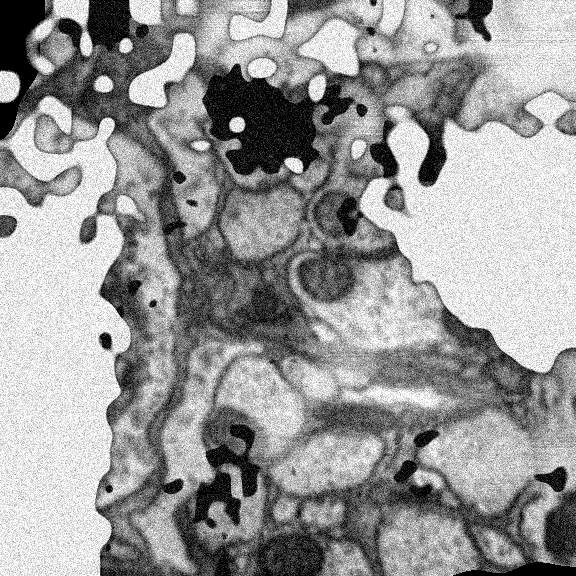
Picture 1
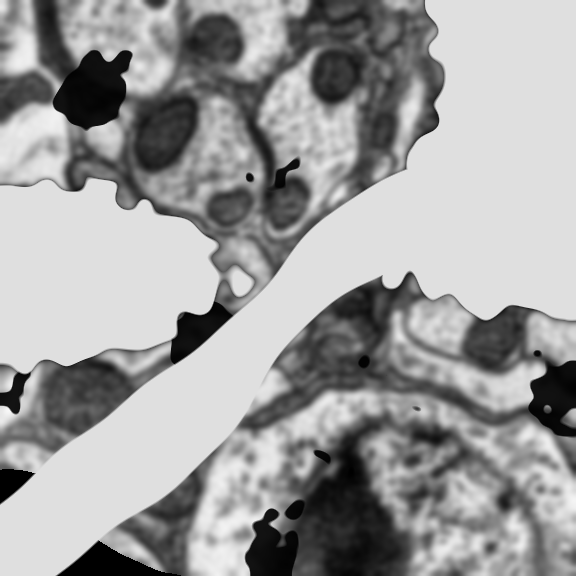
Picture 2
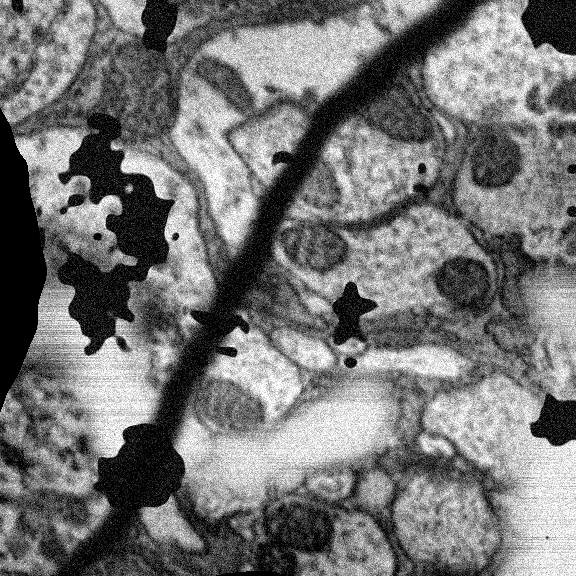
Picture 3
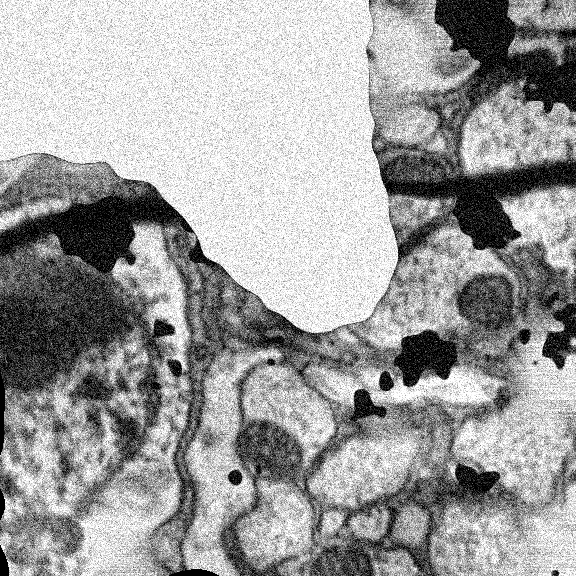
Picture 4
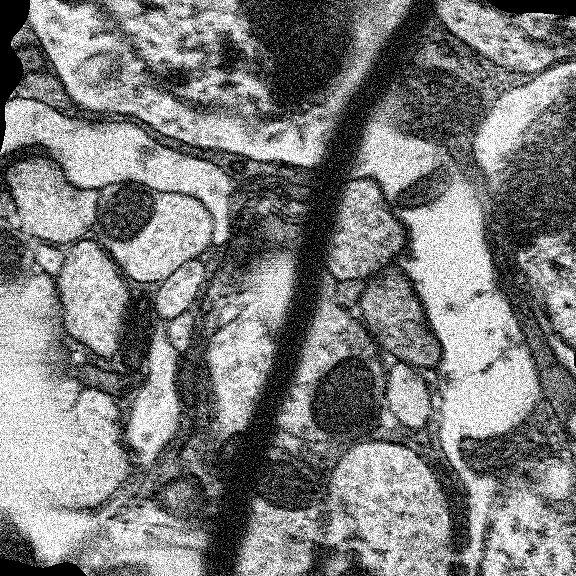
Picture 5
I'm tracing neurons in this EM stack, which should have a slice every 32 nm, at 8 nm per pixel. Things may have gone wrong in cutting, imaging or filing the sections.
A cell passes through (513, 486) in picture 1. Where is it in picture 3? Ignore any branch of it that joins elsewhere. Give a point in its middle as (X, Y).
(497, 426)

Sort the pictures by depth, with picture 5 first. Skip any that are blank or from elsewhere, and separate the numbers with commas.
5, 4, 3, 2, 1

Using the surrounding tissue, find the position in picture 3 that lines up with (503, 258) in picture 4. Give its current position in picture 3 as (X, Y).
(483, 243)

